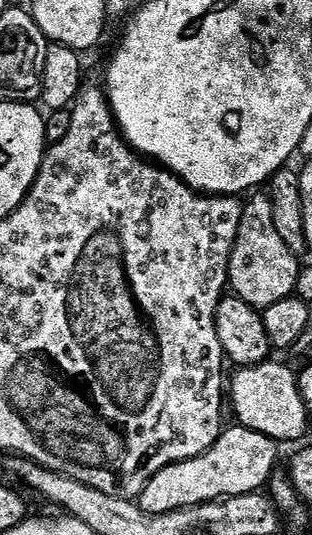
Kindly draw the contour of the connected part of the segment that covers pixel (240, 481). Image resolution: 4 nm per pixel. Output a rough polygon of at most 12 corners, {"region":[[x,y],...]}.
{"region":[[230,427],[169,465],[141,496],[164,515],[254,495],[277,471],[276,440]]}

